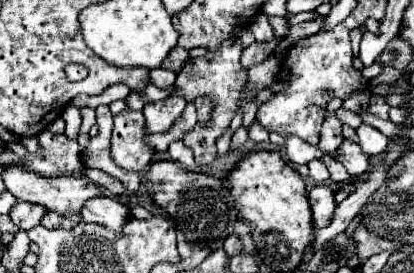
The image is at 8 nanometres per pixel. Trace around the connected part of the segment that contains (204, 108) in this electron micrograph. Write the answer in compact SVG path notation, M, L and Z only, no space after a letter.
M196 99L194 105L198 111L198 121L208 121L210 113L212 113L212 103L208 99Z

